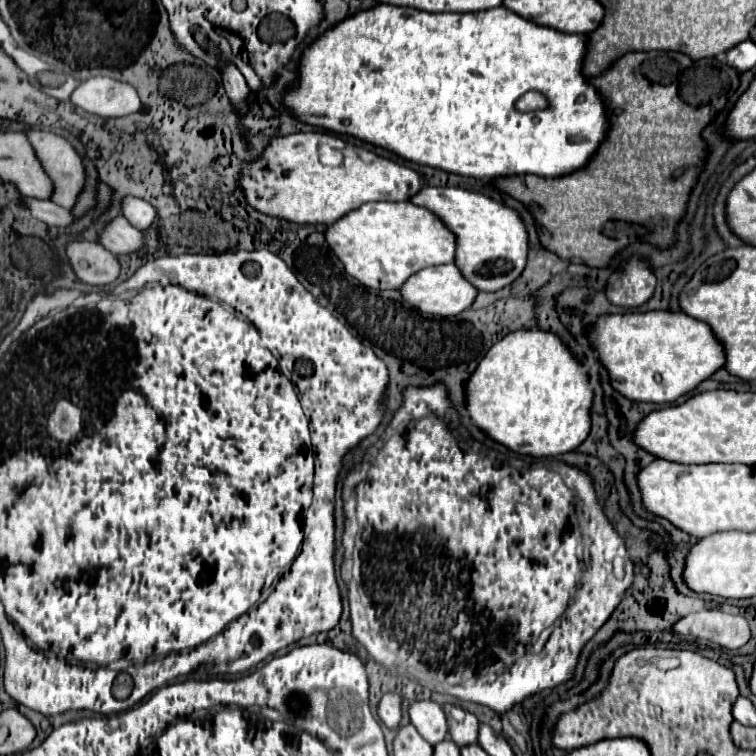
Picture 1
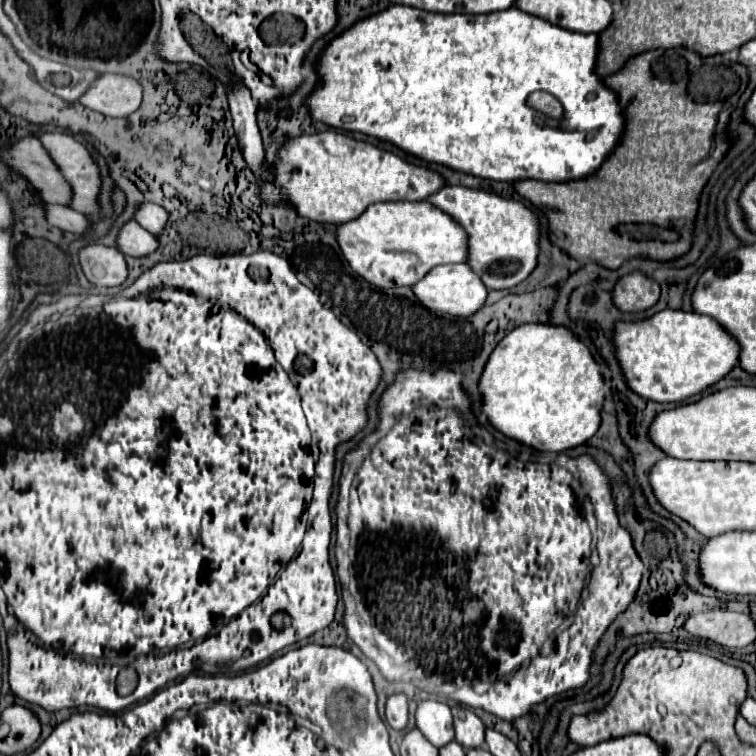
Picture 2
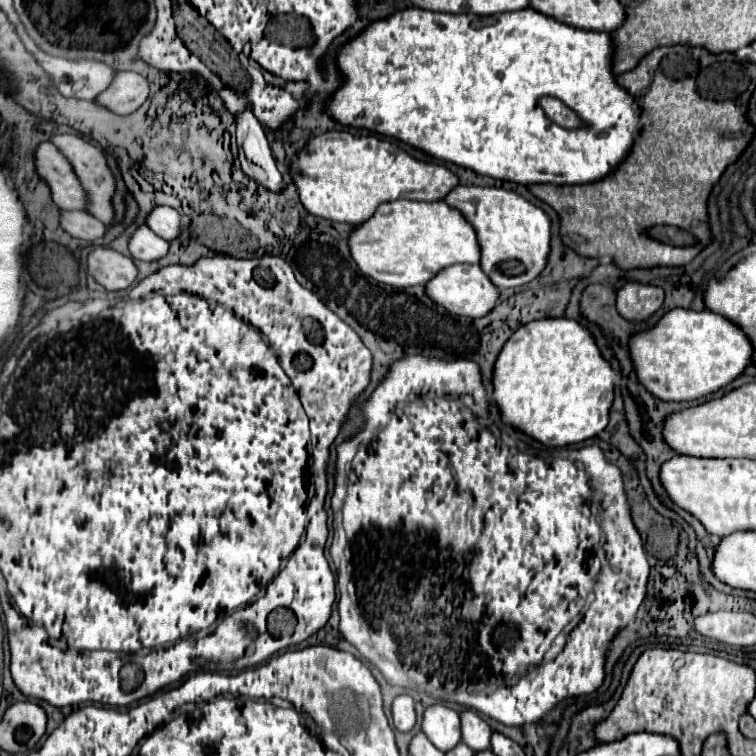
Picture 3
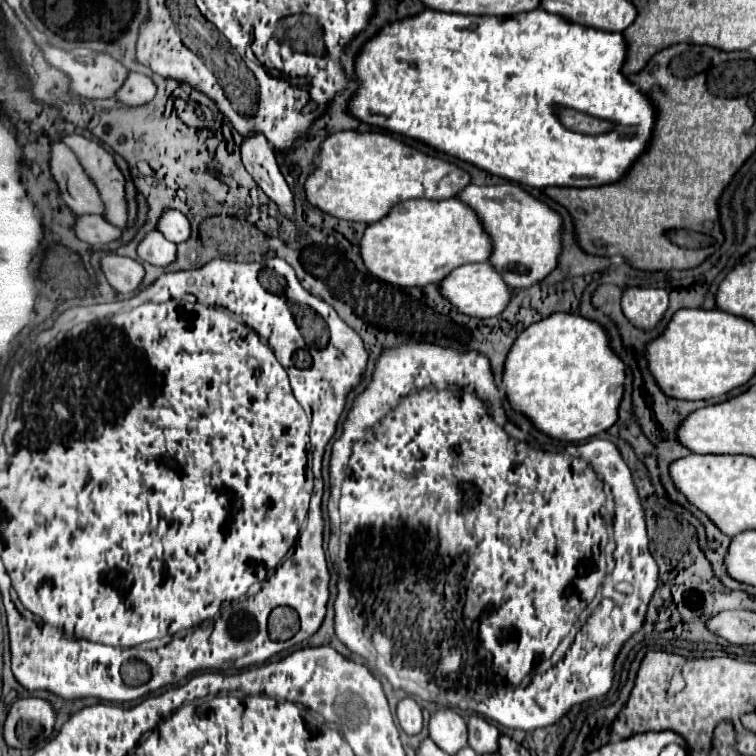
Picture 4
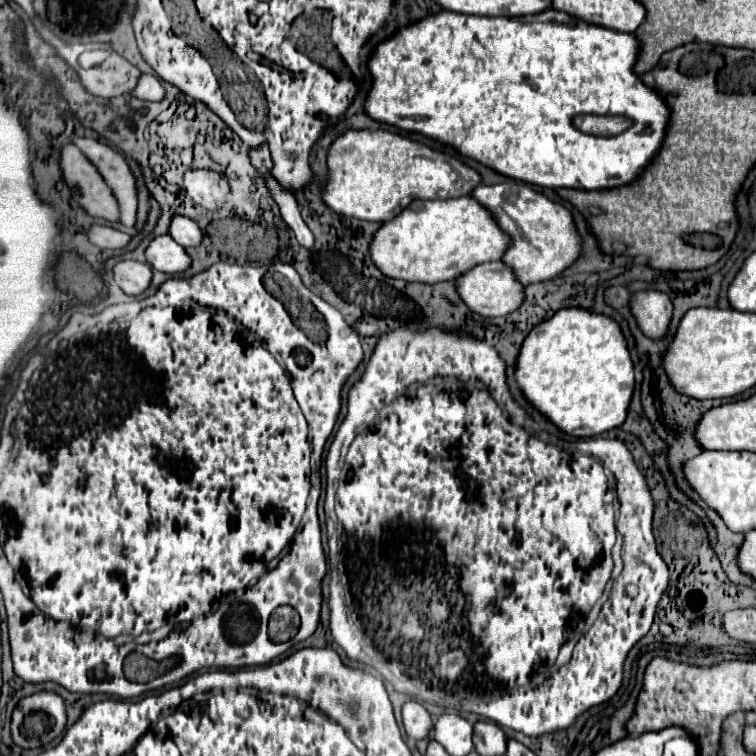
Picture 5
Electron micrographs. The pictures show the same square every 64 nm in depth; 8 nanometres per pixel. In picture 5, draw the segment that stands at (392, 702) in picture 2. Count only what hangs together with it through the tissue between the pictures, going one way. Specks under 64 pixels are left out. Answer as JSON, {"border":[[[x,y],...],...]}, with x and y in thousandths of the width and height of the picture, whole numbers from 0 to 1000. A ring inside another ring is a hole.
{"border":[[[537,929],[532,937],[532,955],[540,976],[561,979],[569,976],[571,968],[571,947],[556,929]]]}

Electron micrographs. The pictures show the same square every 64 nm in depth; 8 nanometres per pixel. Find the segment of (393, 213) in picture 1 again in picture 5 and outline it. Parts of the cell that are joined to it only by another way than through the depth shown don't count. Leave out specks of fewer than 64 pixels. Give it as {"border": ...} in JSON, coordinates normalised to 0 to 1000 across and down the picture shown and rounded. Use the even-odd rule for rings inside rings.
{"border":[[[624,259],[595,265],[550,265],[521,291],[505,296],[489,323],[495,349],[513,368],[529,368],[537,373],[577,376],[587,370],[603,370],[638,347],[664,344],[672,331],[672,310],[656,296],[653,286],[635,272]]]}

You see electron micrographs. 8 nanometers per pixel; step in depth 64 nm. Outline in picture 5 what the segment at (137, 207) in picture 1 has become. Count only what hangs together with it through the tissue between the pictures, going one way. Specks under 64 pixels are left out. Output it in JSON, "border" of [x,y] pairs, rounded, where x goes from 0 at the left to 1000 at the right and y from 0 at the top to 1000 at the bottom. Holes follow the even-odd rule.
{"border":[[[230,286],[228,288],[228,299],[225,299],[225,312],[241,323],[243,328],[259,328],[267,323],[270,317],[270,307],[265,304],[265,299],[243,286]]]}

